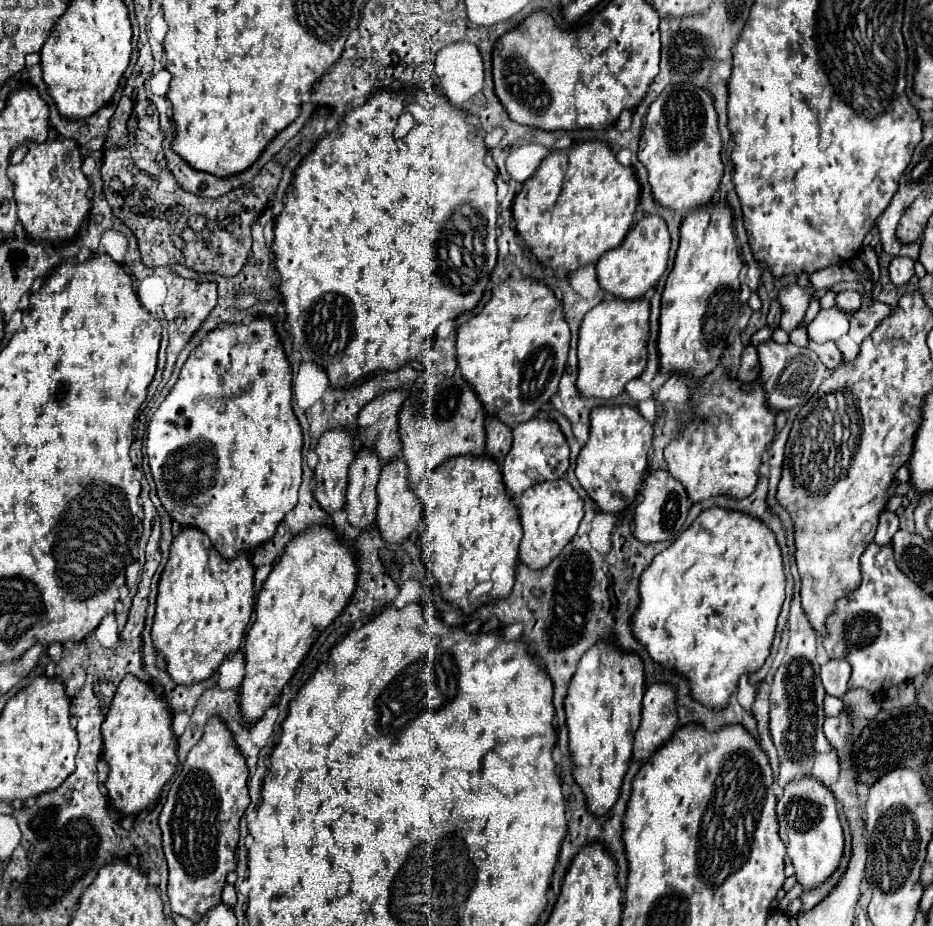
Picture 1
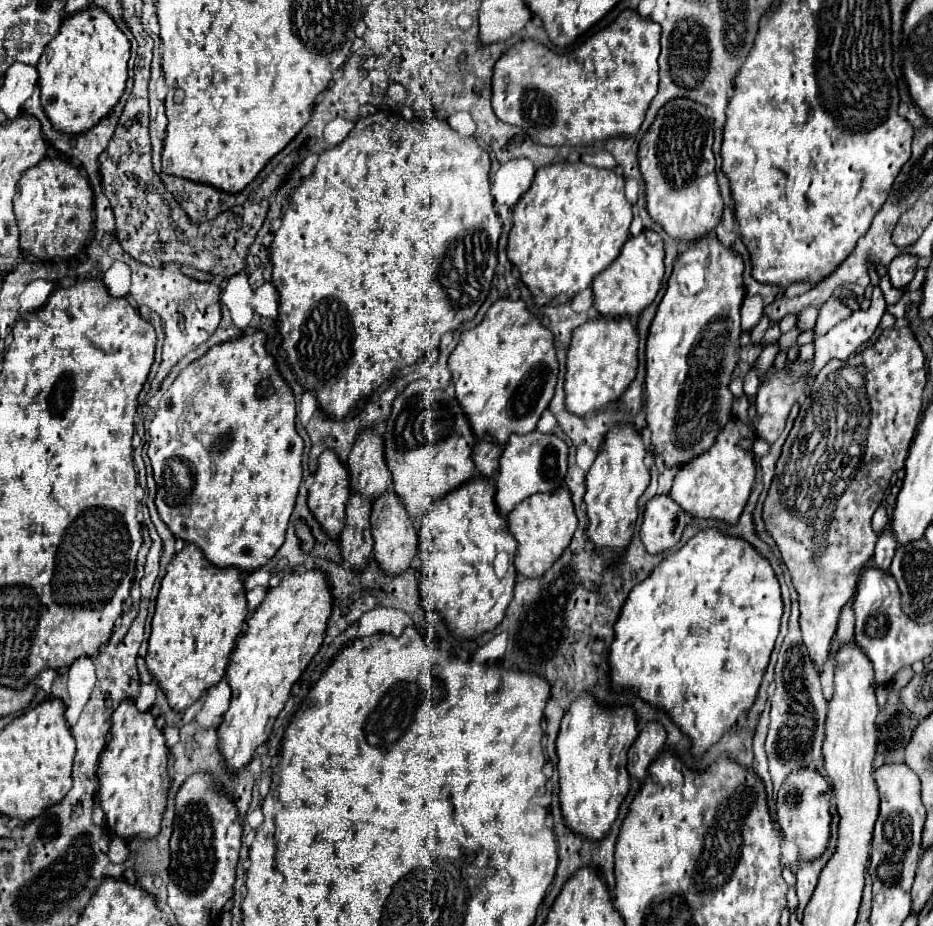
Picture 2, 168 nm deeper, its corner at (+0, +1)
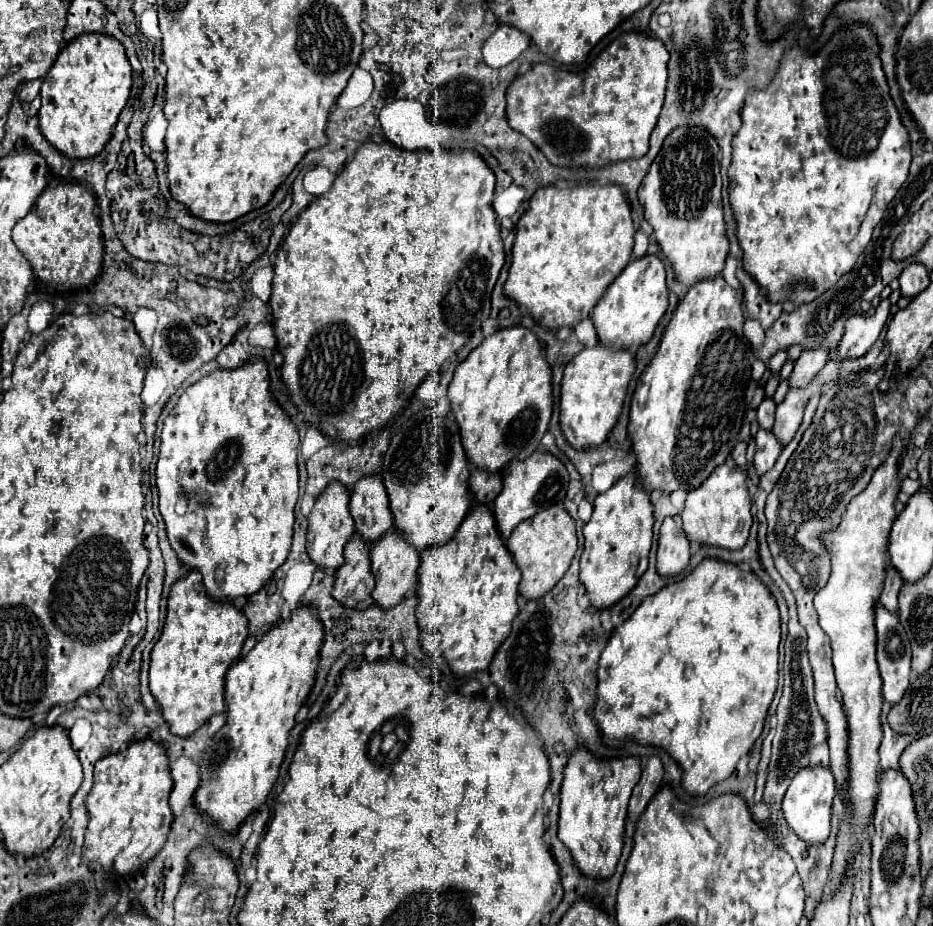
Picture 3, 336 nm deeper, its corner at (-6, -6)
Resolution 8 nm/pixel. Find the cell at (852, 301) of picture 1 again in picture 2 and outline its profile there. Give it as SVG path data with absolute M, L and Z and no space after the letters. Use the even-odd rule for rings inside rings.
M830 299L830 303L824 303L820 307L818 321L816 321L814 329L812 329L814 337L826 335L836 323L840 323L842 319L846 319L846 315L850 315L850 309L840 299Z

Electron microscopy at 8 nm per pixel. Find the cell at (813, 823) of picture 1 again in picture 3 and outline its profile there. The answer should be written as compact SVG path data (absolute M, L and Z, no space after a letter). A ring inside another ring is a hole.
M808 766L802 768L790 782L784 802L782 802L782 812L786 816L788 826L796 832L796 836L810 846L820 846L826 842L830 834L830 814L832 814L832 800L836 796L836 782L830 770L820 768L820 766Z

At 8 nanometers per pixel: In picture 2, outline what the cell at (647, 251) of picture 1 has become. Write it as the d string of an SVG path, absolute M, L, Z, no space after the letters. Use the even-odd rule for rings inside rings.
M642 231L638 237L630 237L622 247L618 259L604 269L592 283L594 309L602 317L638 317L656 299L664 277L664 243L654 231Z

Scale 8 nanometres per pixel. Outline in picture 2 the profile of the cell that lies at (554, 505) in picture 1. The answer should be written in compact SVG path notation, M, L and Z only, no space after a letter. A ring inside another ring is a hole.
M560 487L550 495L532 495L526 499L526 503L518 503L518 507L508 515L508 533L518 541L514 557L516 573L528 579L544 575L570 545L576 525L578 519L574 515L574 505L566 487Z

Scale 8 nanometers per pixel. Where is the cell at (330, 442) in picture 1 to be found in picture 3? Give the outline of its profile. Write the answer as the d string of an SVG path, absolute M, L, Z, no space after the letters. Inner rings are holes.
M328 486L328 490L324 490L320 498L316 498L316 504L308 516L308 556L320 568L340 568L344 562L344 546L356 532L354 520L348 510L348 498L350 496L344 486Z

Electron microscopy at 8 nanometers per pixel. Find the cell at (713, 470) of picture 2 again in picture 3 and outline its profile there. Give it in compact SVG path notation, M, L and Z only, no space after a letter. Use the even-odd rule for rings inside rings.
M730 456L724 464L716 466L716 470L710 474L710 478L704 484L688 492L684 512L680 514L682 528L688 540L722 546L730 550L738 550L746 544L748 532L752 526L752 514L750 514L752 496L748 492L746 480L748 480L748 474L742 468L738 468Z

